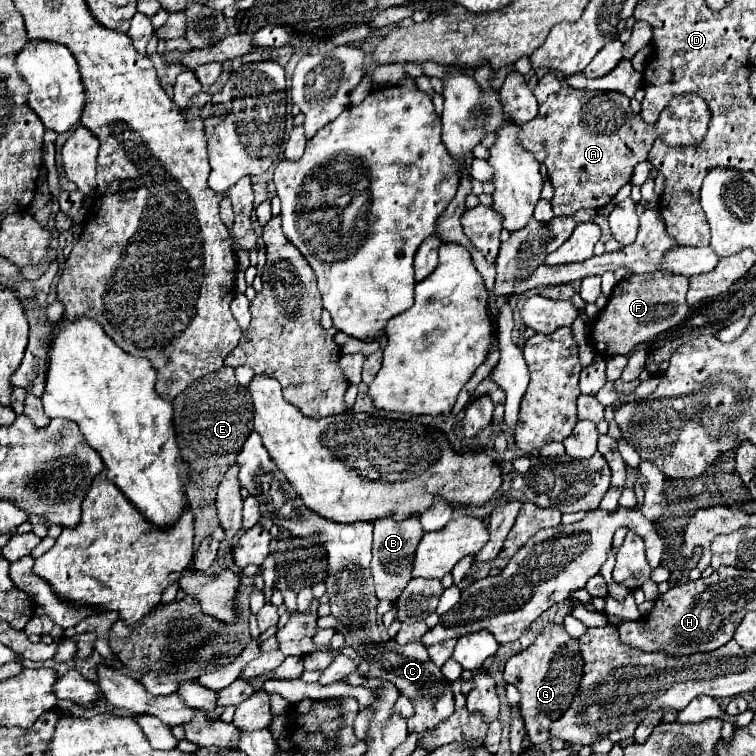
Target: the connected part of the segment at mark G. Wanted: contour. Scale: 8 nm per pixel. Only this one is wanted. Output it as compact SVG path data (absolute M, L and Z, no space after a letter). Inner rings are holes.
M549 622L537 634L535 642L521 650L519 654L511 656L505 664L505 682L517 686L521 694L521 716L527 728L527 736L533 746L547 742L549 726L565 714L567 706L573 702L579 684L583 678L583 656L577 638L571 638L563 624Z

